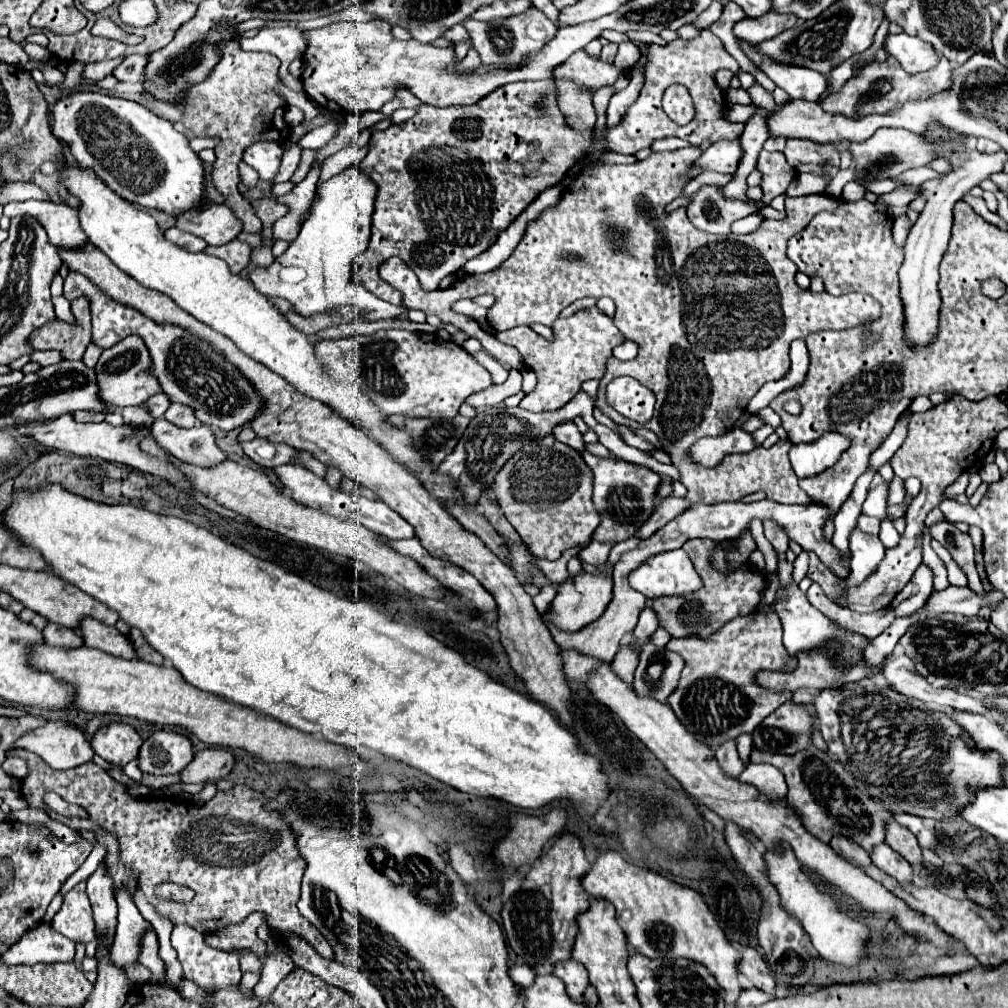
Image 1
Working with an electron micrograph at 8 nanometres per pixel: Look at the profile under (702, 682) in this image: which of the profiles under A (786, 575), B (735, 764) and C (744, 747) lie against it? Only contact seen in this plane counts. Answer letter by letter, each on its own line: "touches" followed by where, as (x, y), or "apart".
A: touches (781, 634)
B: touches (724, 741)
C: touches (743, 733)

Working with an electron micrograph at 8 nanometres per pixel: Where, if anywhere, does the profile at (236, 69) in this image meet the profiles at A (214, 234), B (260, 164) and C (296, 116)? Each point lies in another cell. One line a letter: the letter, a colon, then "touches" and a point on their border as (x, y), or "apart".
A: touches (236, 215)
B: touches (260, 140)
C: touches (283, 117)

